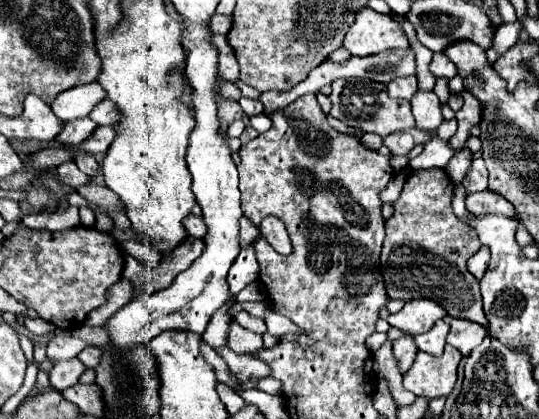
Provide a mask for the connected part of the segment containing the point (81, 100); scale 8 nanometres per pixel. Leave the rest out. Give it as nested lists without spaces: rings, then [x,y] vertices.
[[[83,84],[83,86],[75,86],[71,90],[65,90],[57,96],[50,105],[57,118],[63,122],[75,120],[75,118],[83,118],[89,116],[91,110],[105,98],[105,90],[97,84]]]

